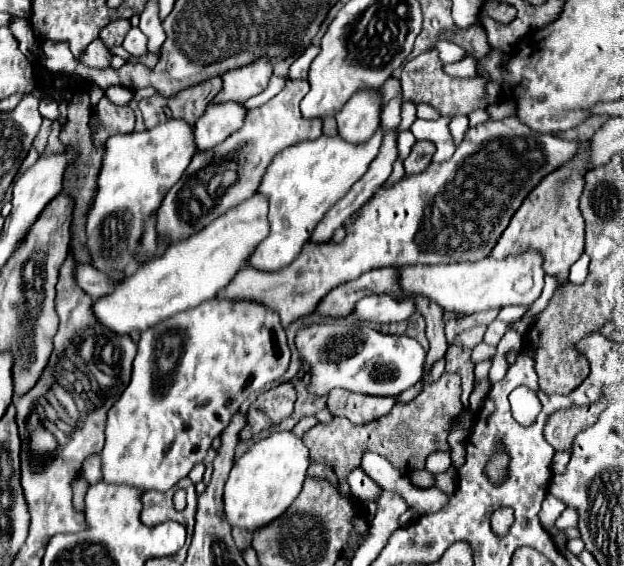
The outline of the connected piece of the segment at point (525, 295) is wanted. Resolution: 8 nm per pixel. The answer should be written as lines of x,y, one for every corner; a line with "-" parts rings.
524,251
520,255
506,257
502,261
486,257
474,263
450,263
450,265
406,265
398,267
398,285
406,295
426,297
438,303
444,311
476,313
492,307
506,305
532,305
544,287
542,255
538,251

